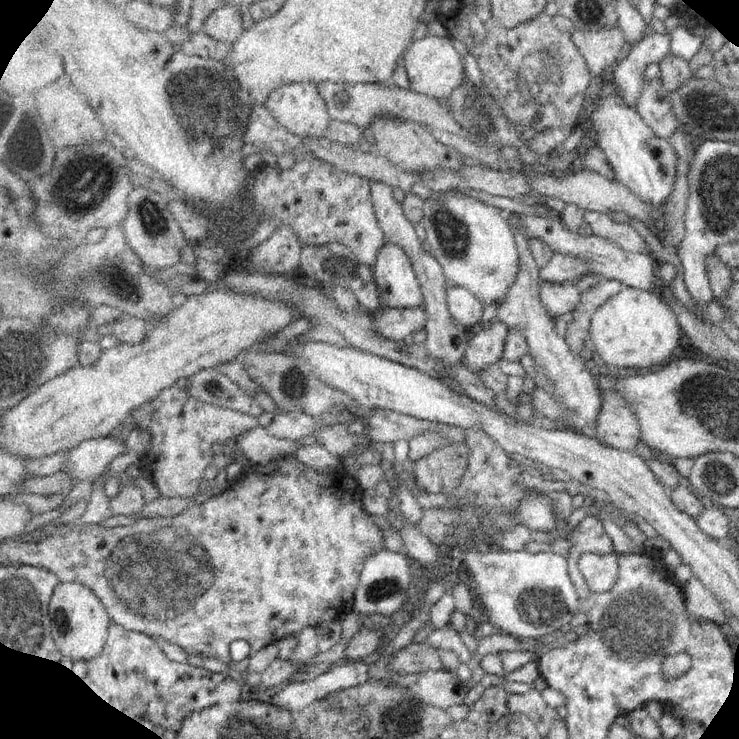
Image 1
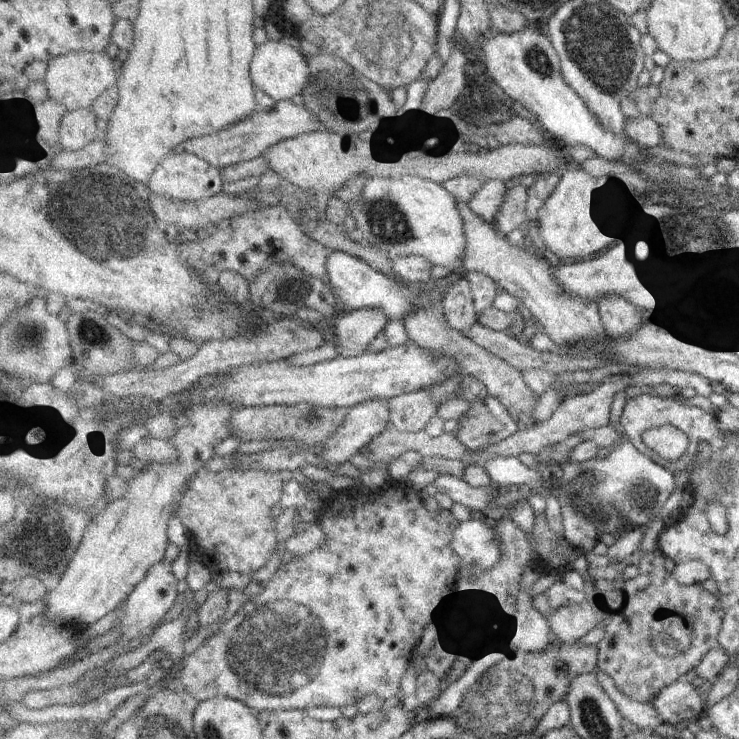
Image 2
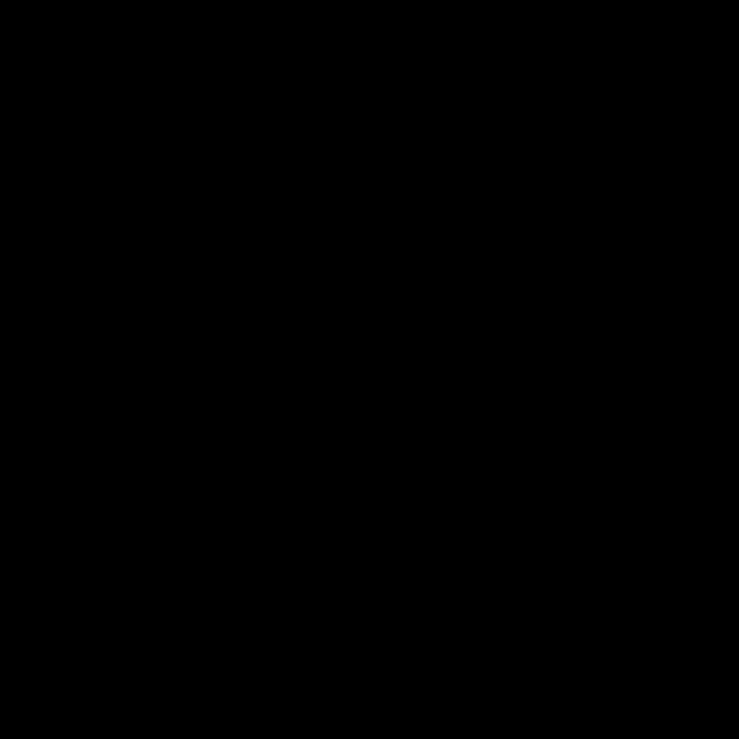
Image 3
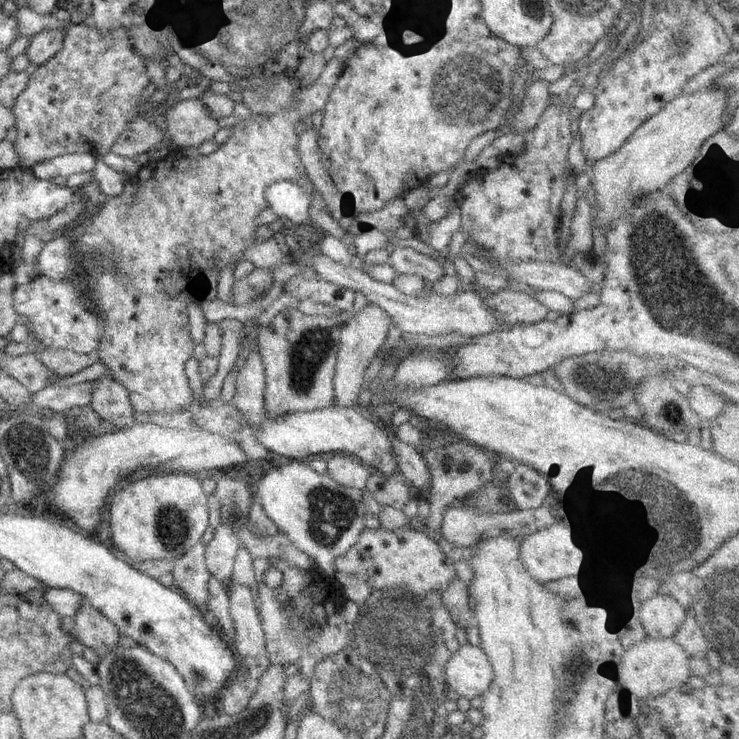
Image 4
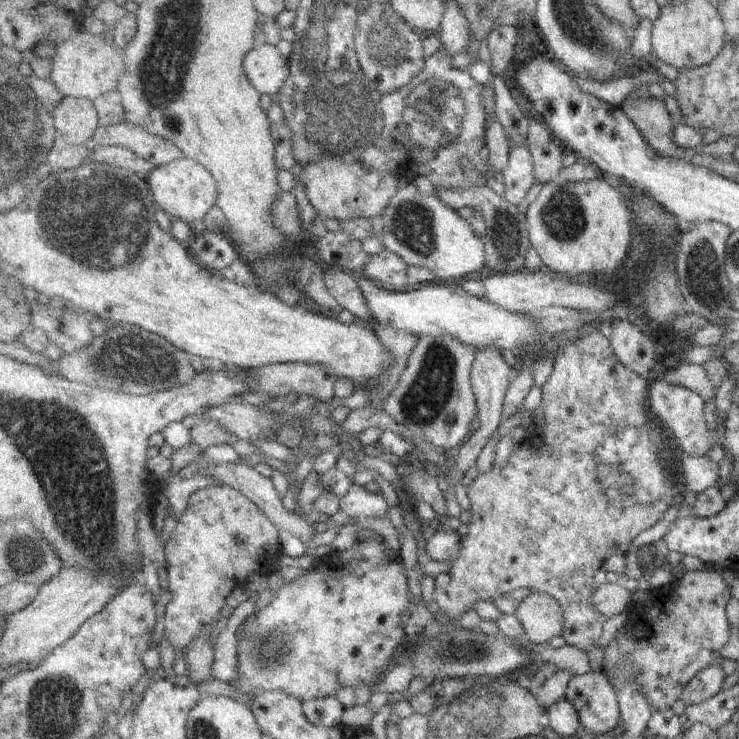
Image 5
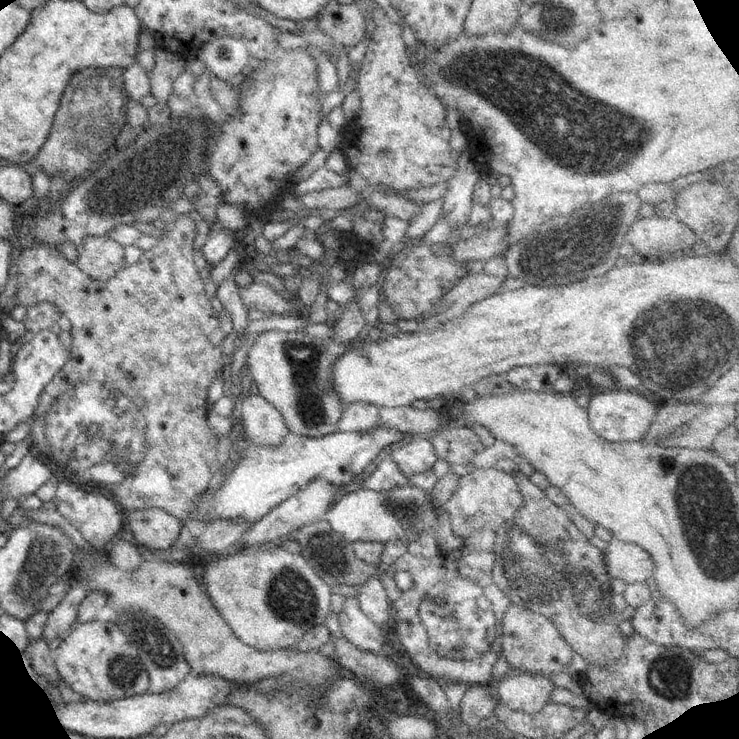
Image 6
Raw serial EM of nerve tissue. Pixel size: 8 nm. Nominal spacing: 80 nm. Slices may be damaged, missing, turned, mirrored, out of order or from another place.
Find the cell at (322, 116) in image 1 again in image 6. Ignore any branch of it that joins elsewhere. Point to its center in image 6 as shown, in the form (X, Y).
(621, 416)

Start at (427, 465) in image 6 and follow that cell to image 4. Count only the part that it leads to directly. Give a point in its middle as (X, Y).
(344, 471)

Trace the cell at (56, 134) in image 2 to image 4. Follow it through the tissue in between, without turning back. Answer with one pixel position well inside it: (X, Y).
(687, 635)

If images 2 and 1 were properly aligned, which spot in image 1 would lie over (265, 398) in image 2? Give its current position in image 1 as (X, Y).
(264, 345)

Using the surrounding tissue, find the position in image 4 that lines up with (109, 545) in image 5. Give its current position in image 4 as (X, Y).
(630, 194)

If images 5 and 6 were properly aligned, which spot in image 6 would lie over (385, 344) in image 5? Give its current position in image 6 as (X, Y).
(371, 399)

